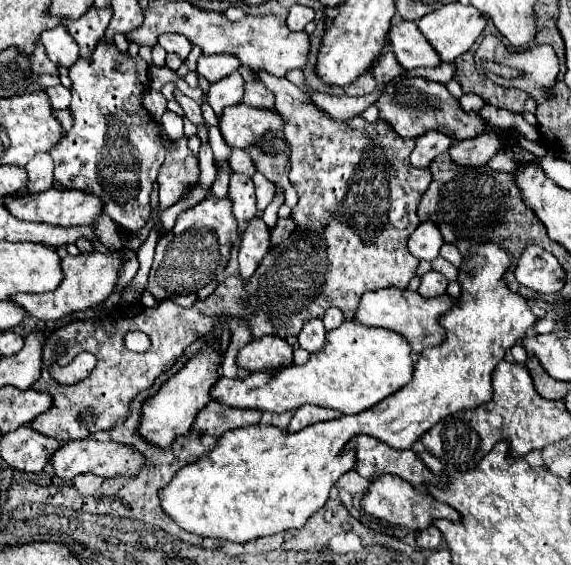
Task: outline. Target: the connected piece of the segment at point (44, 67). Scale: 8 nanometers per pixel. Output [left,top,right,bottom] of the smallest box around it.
[29,43,59,75]

